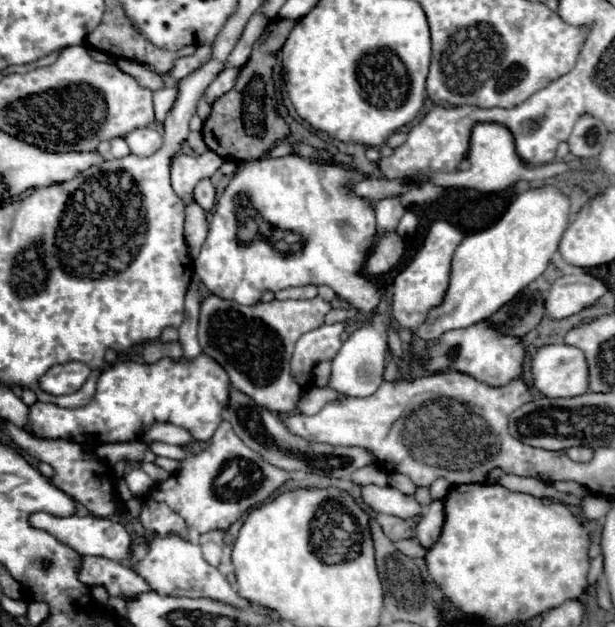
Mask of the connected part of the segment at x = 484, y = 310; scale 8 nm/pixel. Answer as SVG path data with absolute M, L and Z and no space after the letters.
M542 185L542 187L534 187L520 193L510 203L510 207L500 217L500 221L496 221L492 227L484 231L466 235L466 239L458 245L451 262L450 287L446 291L446 299L442 301L442 305L430 311L426 323L418 329L416 335L422 339L438 339L438 335L442 335L444 331L470 327L494 315L504 303L514 299L516 293L520 293L526 285L544 273L552 255L558 249L560 237L566 231L568 221L570 221L570 199L556 185Z

